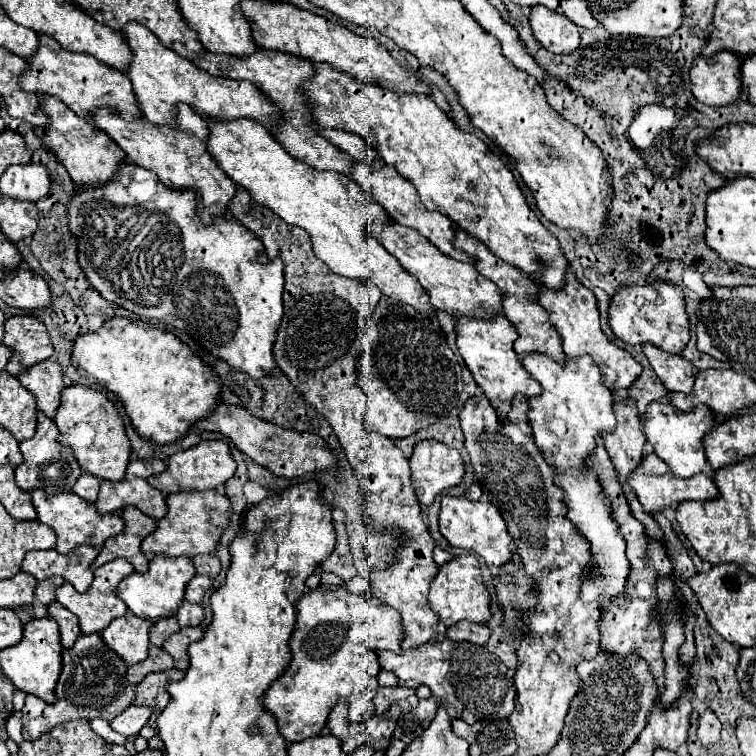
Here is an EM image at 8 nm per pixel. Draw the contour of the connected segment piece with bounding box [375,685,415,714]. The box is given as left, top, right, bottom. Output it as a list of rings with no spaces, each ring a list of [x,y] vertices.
[[[405,686],[380,687],[377,690],[377,694],[375,694],[375,708],[377,708],[377,714],[383,714],[385,710],[389,710],[389,706],[392,704],[399,700],[405,700],[414,694],[414,689]]]

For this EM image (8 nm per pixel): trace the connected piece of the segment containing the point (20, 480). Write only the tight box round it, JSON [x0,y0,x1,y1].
[15,410,81,492]

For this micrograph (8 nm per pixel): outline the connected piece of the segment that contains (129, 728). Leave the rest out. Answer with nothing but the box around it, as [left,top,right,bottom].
[111,706,153,738]

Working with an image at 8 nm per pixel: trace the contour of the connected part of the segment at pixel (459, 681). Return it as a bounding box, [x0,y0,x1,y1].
[377,638,515,724]

